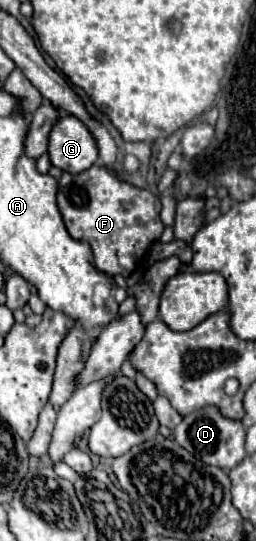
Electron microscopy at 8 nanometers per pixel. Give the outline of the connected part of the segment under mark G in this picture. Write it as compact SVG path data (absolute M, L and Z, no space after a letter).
M64 116L50 130L48 156L50 164L64 172L84 172L98 160L98 148L76 116Z

